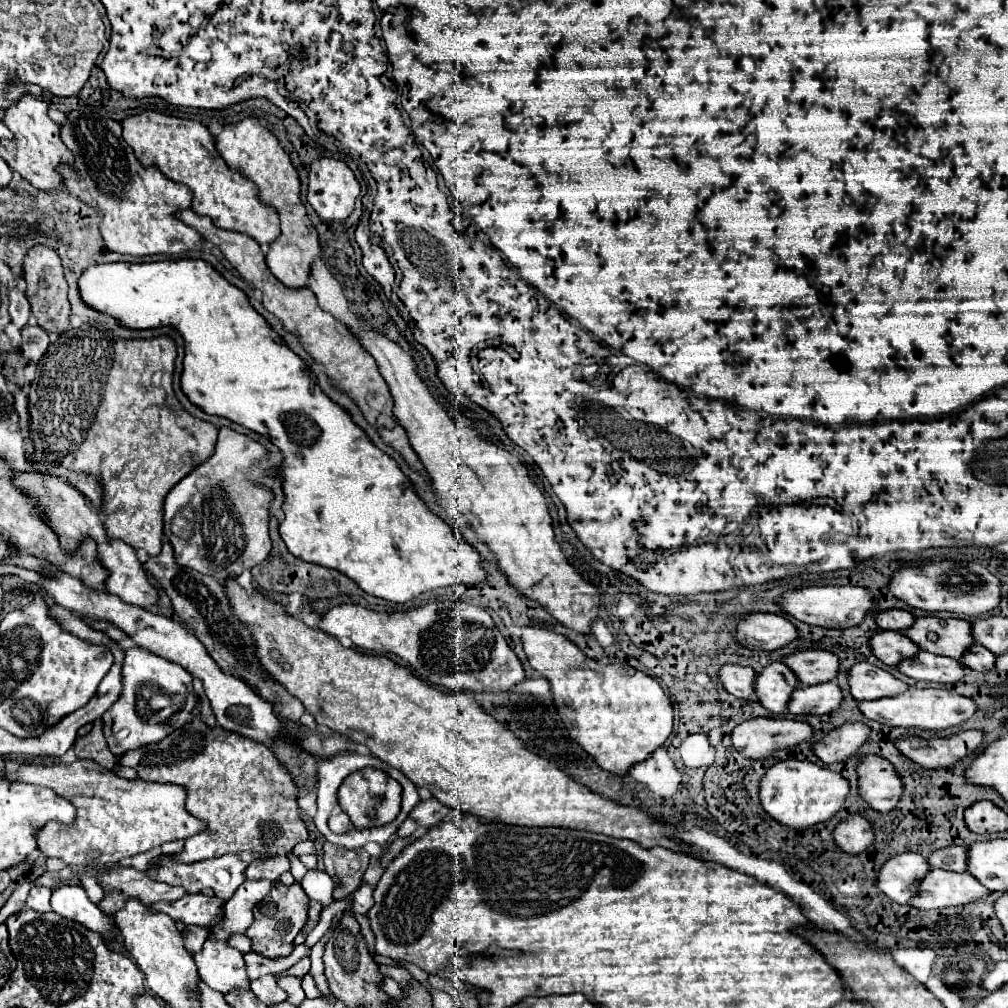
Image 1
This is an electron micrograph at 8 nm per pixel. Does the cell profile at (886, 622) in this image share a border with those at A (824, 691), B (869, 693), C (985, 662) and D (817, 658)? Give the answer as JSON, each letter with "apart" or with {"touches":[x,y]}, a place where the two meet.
{"A":"apart","B":"apart","C":"apart","D":"apart"}

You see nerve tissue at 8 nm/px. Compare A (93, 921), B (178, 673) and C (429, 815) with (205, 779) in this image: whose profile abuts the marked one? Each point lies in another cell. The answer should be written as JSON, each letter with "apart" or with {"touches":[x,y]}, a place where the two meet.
{"A":"apart","B":{"touches":[161,739]},"C":"apart"}

